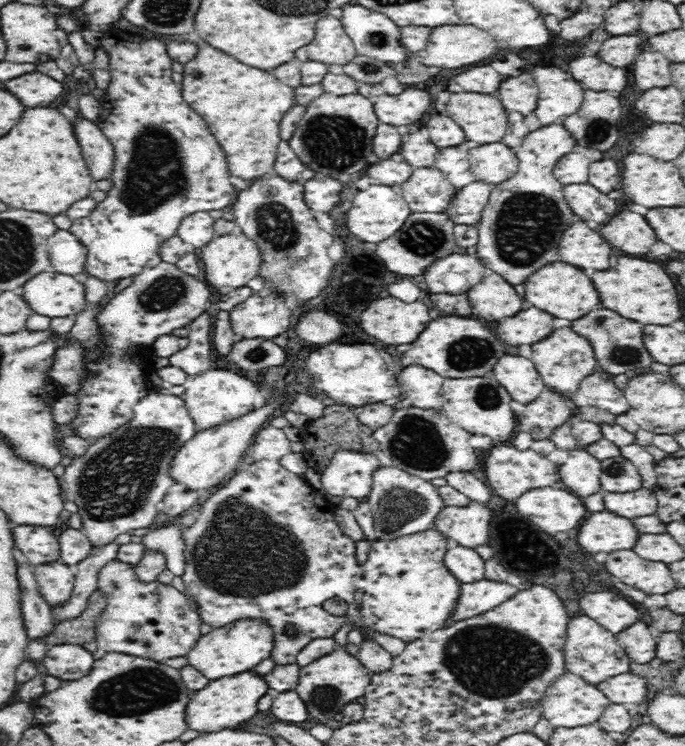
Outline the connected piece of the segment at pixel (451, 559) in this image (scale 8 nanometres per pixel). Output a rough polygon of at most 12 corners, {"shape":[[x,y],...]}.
{"shape":[[450,545],[444,565],[461,584],[485,579],[475,549]]}

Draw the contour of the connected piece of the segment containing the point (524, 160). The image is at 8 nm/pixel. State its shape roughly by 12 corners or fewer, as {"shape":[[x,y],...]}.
{"shape":[[530,131],[473,252],[510,284],[558,260],[572,224],[553,175],[574,137]]}

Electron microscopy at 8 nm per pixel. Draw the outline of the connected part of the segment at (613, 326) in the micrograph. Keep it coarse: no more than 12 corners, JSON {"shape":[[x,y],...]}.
{"shape":[[610,310],[569,326],[590,341],[597,366],[633,375],[652,358],[642,326]]}

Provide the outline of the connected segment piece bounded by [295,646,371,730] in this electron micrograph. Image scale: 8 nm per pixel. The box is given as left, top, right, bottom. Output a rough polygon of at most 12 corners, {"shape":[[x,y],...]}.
{"shape":[[339,646],[303,666],[295,691],[309,718],[334,716],[364,696],[371,672]]}

